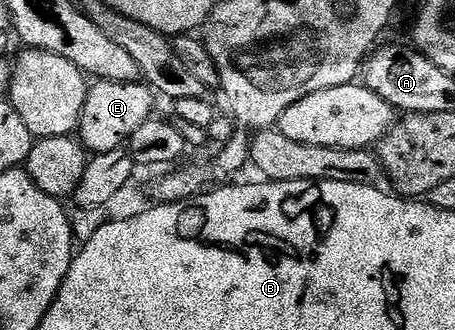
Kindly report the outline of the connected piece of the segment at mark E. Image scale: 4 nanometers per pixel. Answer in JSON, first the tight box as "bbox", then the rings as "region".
{"bbox":[77,80,157,154],"region":[[[95,80],[87,89],[85,106],[81,110],[81,118],[77,129],[77,139],[88,153],[98,154],[117,150],[124,147],[130,141],[131,135],[136,132],[137,126],[145,126],[147,120],[152,119],[157,96],[152,89],[148,88],[146,83],[122,84],[121,82],[109,82],[108,80]]]}

